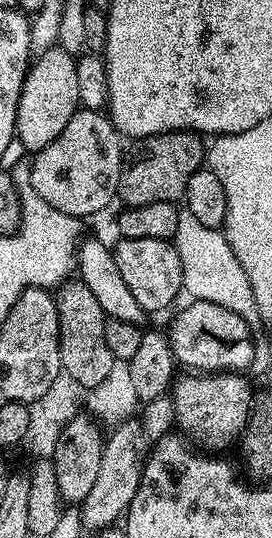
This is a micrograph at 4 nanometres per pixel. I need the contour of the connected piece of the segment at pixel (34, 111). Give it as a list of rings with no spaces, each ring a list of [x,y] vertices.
[[[60,47],[48,50],[41,61],[32,66],[31,72],[26,76],[25,86],[21,89],[21,98],[17,108],[16,140],[21,141],[30,154],[35,155],[43,147],[47,147],[71,123],[71,115],[75,115],[81,104],[79,99],[79,75],[77,67],[78,58],[74,54],[63,51]]]

